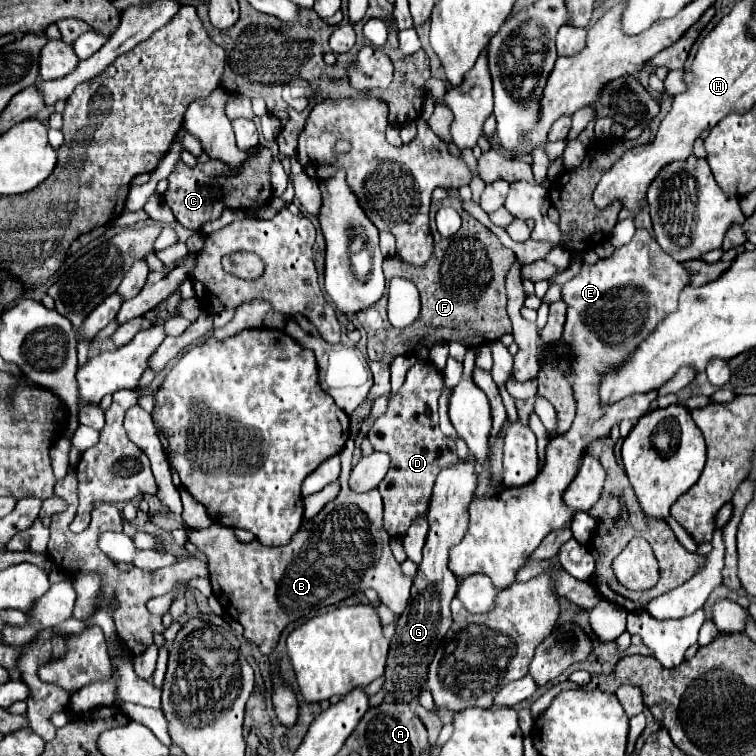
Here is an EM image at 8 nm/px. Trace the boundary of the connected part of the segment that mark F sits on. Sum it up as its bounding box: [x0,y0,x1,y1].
[369,188,515,364]

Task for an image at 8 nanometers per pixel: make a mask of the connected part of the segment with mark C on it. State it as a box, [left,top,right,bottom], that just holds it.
[165,144,273,232]

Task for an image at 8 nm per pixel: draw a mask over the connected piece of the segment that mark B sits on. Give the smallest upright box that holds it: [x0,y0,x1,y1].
[187,439,411,654]

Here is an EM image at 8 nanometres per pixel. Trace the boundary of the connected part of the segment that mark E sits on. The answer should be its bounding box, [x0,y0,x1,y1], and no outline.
[449,230,689,588]

